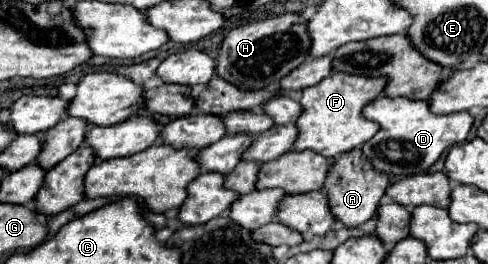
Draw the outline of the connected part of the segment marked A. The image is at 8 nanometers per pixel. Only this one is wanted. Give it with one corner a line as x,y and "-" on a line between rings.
354,148
336,158
324,184
330,198
330,208
344,226
360,226
366,220
370,220
376,214
380,198
386,194
388,186
390,186
390,176
386,176
386,172
378,172
370,164
370,160
362,156
362,148

